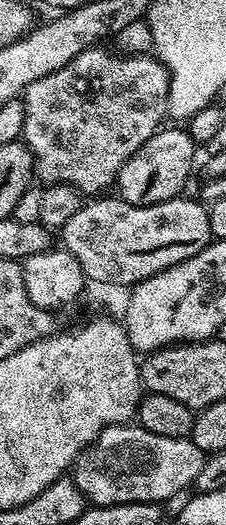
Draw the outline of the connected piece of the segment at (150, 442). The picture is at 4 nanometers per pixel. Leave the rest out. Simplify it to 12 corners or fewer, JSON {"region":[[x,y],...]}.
{"region":[[105,428],[75,457],[90,505],[161,504],[192,489],[192,438]]}

